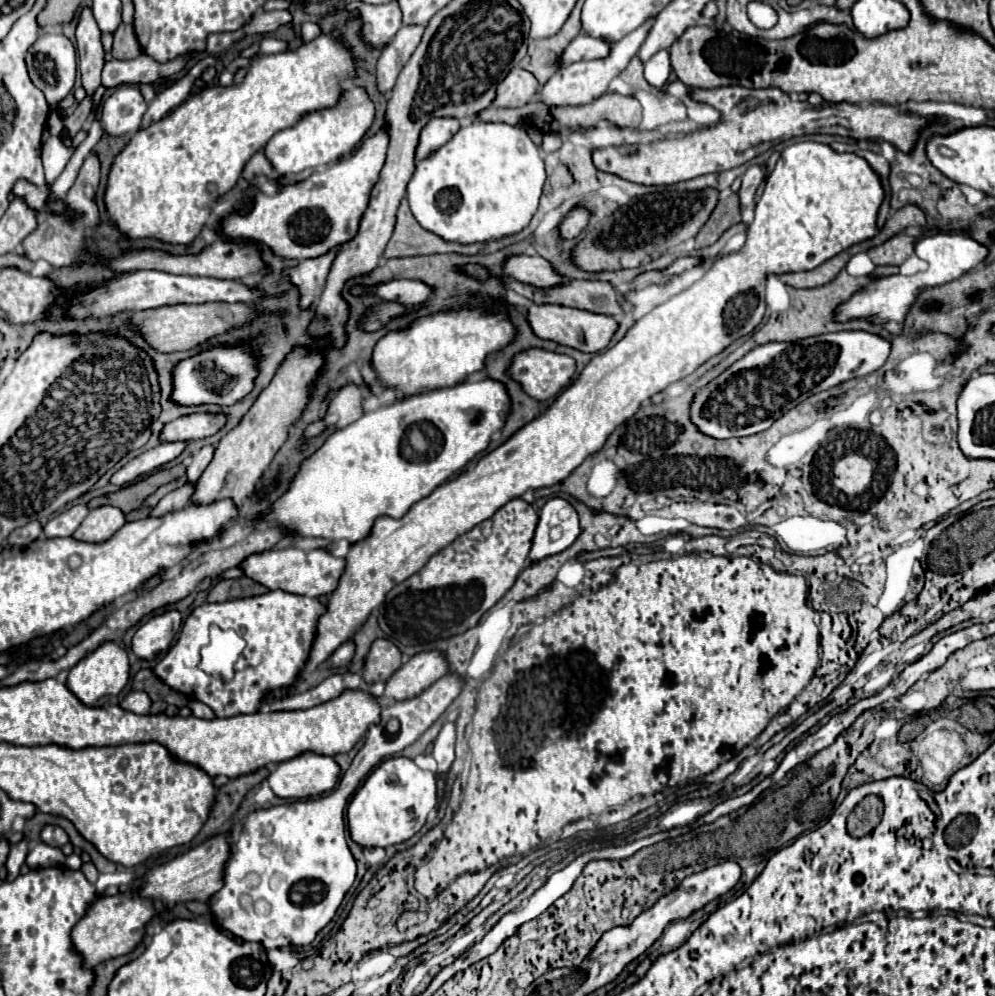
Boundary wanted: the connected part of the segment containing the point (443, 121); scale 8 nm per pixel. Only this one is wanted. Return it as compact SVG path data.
M433 117L433 121L429 121L421 131L417 159L423 159L431 151L445 145L445 141L449 141L449 137L457 133L457 129L459 129L459 121L455 117Z

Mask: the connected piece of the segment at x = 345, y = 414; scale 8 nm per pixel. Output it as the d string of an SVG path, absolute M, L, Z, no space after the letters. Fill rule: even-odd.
M349 385L349 387L341 389L335 395L335 399L331 401L329 409L339 415L337 427L345 427L351 421L355 421L355 419L361 417L361 399L363 399L361 397L361 389L357 385Z

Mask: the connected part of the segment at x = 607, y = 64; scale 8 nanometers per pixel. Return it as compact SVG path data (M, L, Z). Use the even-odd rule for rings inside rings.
M651 21L643 23L639 29L635 29L633 33L625 35L621 41L613 43L611 47L611 55L607 59L595 59L595 61L577 61L573 65L567 65L563 69L559 69L543 87L541 87L541 101L545 105L553 105L553 107L565 107L565 105L585 105L595 101L597 97L601 97L607 91L609 81L619 75L627 63L631 61L631 57L639 51L647 31L651 29Z

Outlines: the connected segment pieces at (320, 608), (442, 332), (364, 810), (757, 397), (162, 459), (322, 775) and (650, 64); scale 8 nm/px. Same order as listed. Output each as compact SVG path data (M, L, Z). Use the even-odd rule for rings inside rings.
M281 589L237 601L203 603L189 615L177 643L155 665L153 671L171 689L209 705L217 717L255 713L261 707L263 697L279 695L295 681L309 655L317 619L323 613L325 605L319 599L293 595ZM211 625L221 625L221 629L237 629L237 633L241 633L241 637L247 641L245 653L241 661L237 661L233 681L221 681L221 677L209 677L209 673L201 673L201 669L197 669L201 647L209 641Z
M449 311L449 313L437 313L431 317L417 319L411 329L387 333L373 351L373 371L377 373L377 381L387 387L395 387L405 391L407 395L415 395L421 391L431 391L437 387L451 387L465 379L467 375L473 375L481 371L485 357L491 351L497 351L513 341L515 329L505 319L505 315L487 315L483 311Z
M407 757L385 759L381 765L377 765L369 773L369 777L361 783L361 787L355 791L355 795L349 801L347 823L349 823L351 839L361 847L387 847L387 845L403 843L403 841L411 839L425 825L429 811L435 807L437 807L437 779L431 771L419 769Z
M839 331L795 343L765 343L751 349L719 377L695 393L691 421L707 437L731 439L767 431L781 415L807 397L851 377L877 371L889 357L891 343L869 331ZM743 415L743 423L737 419Z
M173 441L173 443L161 443L145 453L141 453L139 457L135 457L133 461L129 461L125 467L121 467L113 477L111 477L111 483L113 485L127 485L127 483L133 483L137 481L139 477L147 475L147 473L153 473L157 471L159 467L163 467L165 463L177 459L183 449L187 447L185 441Z
M307 751L279 763L267 777L267 783L283 799L305 799L333 789L337 777L339 765L333 757Z
M661 49L655 53L647 63L645 63L645 79L653 87L663 87L667 83L667 77L671 73L671 61L669 61L669 51Z

